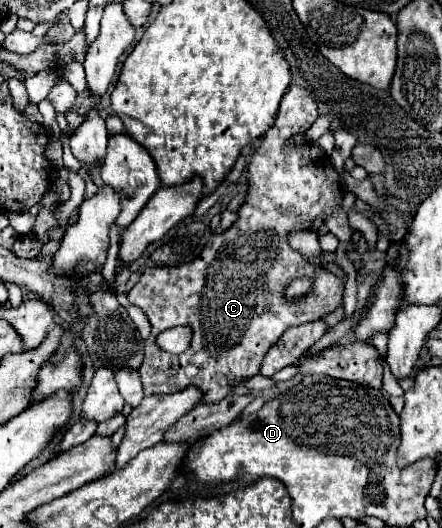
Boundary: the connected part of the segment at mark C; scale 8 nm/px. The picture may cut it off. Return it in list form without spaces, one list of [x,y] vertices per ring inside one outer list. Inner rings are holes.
[[[298,85],[290,87],[280,103],[274,127],[268,129],[266,135],[262,137],[262,145],[252,157],[252,167],[248,165],[248,197],[238,211],[238,221],[230,229],[222,233],[214,233],[214,237],[206,243],[200,257],[194,259],[192,263],[178,265],[178,267],[148,267],[144,269],[140,281],[132,287],[130,303],[140,307],[152,325],[152,333],[146,339],[146,347],[144,347],[146,349],[144,363],[140,367],[144,395],[176,393],[186,389],[188,385],[194,385],[202,391],[204,403],[210,405],[218,403],[220,399],[230,395],[236,385],[242,385],[246,379],[254,377],[260,371],[260,363],[264,355],[288,327],[322,319],[342,303],[344,283],[334,273],[328,273],[326,269],[306,263],[302,255],[290,249],[286,241],[290,231],[310,229],[316,217],[326,215],[342,205],[340,175],[332,169],[330,159],[324,151],[308,143],[292,149],[282,147],[288,137],[296,133],[306,133],[306,129],[312,127],[316,117],[318,111],[312,95],[304,87]],[[302,275],[314,279],[314,291],[308,295],[308,299],[300,299],[298,303],[288,303],[284,299],[284,289],[292,279]],[[178,325],[188,325],[192,329],[190,347],[180,355],[162,353],[160,347],[156,345],[156,337],[162,331]],[[192,363],[196,365],[194,377],[188,375],[188,365]]]

